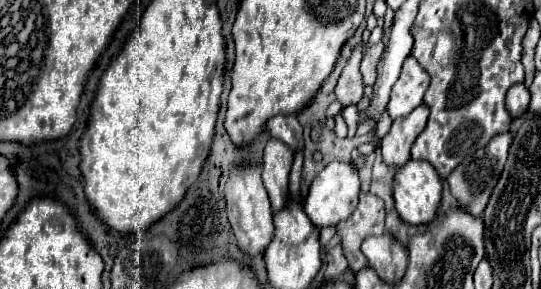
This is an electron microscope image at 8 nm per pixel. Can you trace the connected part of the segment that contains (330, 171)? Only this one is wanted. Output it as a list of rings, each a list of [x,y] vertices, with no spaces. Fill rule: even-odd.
[[[330,162],[310,184],[308,196],[304,200],[304,212],[314,222],[314,226],[336,226],[338,222],[352,216],[352,212],[358,206],[358,194],[360,194],[360,178],[352,164],[344,162]]]

